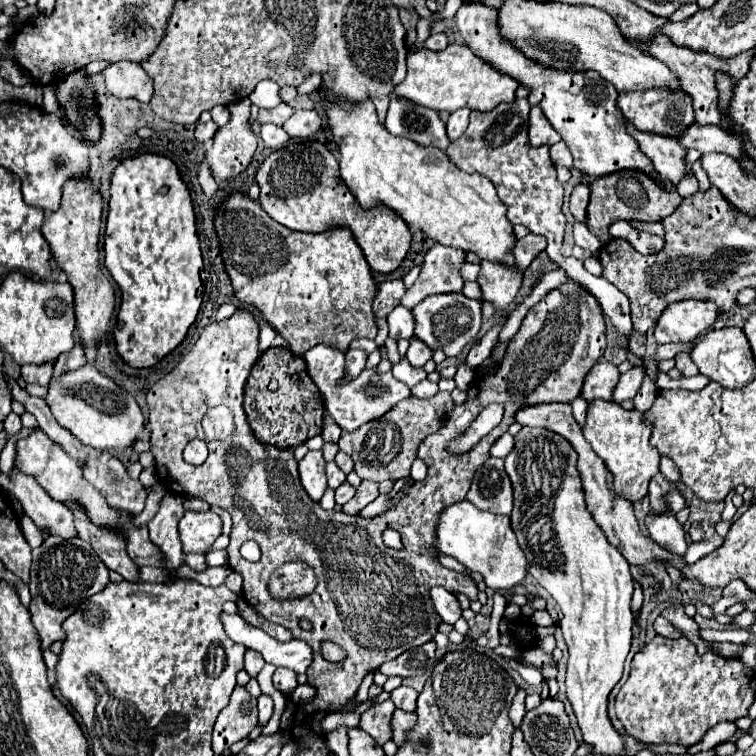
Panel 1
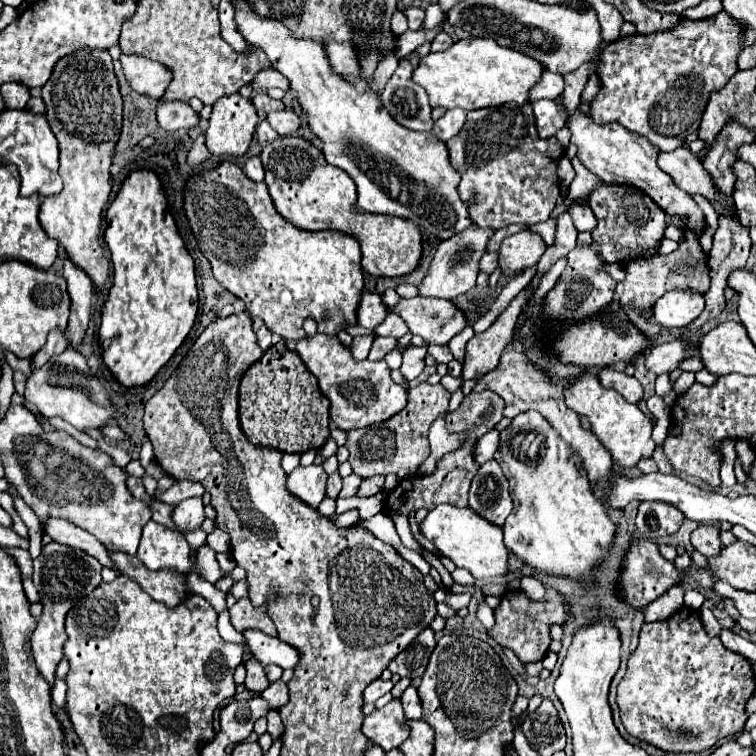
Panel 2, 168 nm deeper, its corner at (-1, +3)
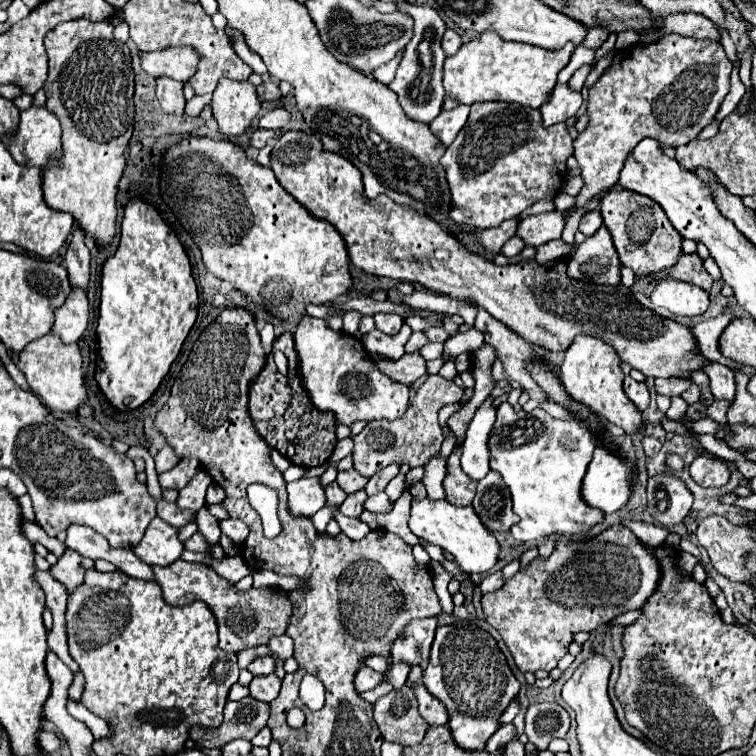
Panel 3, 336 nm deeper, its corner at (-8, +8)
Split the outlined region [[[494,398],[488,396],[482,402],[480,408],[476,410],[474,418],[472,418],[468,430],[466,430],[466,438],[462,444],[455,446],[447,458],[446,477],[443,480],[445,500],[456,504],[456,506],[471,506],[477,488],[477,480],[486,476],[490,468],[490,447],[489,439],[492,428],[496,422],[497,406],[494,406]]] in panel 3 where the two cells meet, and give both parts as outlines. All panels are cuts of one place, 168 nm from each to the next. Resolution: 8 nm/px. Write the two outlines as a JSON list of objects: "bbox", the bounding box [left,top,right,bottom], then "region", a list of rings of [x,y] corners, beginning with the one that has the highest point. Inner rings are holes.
[{"bbox":[460,396,497,481],"region":[[[488,396],[488,398],[482,402],[480,408],[476,410],[474,418],[472,418],[468,430],[466,430],[466,438],[462,443],[463,451],[460,463],[464,472],[466,472],[470,478],[473,478],[474,481],[482,479],[491,469],[489,439],[497,417],[497,406],[494,406],[494,400],[492,396]]]},{"bbox":[443,444,477,506],"region":[[[462,444],[455,446],[447,458],[446,477],[443,480],[445,500],[456,506],[471,506],[475,496],[477,481],[462,469]]]}]

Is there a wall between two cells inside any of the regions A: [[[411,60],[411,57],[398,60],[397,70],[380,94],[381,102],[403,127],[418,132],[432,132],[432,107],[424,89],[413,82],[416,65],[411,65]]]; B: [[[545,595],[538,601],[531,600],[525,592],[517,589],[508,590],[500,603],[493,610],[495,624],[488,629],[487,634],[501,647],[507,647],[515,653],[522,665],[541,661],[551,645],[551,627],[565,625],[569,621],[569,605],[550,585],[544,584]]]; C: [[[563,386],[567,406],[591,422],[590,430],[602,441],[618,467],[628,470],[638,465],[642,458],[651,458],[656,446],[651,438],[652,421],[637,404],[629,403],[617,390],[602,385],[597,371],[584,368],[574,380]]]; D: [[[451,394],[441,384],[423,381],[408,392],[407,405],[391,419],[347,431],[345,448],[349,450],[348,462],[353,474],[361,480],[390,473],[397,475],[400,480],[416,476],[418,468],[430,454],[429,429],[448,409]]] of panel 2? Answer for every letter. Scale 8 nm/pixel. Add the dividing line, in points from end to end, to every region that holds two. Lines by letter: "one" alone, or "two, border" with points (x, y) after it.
A: one
B: one
C: one
D: one

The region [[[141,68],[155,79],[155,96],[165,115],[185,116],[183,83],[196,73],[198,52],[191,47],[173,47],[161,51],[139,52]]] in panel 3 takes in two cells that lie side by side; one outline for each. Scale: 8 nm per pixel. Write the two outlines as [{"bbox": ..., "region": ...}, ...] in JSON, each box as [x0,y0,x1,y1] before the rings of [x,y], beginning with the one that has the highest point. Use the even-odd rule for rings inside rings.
[{"bbox":[139,47,198,83],"region":[[[173,47],[161,51],[139,52],[141,68],[154,79],[170,78],[185,83],[196,73],[198,52],[191,47]]]},{"bbox":[155,79,186,118],"region":[[[155,79],[155,96],[159,100],[161,110],[165,115],[176,118],[185,116],[186,98],[183,94],[183,83],[174,79]]]}]

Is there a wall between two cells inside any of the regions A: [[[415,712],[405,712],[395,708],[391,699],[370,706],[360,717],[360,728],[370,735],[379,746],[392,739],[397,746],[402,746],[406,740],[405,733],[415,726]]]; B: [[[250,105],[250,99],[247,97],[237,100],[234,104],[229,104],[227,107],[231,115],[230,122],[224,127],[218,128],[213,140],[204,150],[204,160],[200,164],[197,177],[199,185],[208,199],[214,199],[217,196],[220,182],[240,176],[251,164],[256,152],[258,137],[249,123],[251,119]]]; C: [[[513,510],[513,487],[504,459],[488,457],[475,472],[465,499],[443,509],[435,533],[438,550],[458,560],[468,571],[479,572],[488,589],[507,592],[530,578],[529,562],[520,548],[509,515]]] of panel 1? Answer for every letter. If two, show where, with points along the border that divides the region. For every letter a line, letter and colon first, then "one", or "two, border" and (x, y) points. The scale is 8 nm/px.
A: two, border (395, 708), (390, 718), (392, 738)
B: two, border (204, 160), (211, 175), (219, 182)
C: two, border (465, 499), (468, 499), (483, 510), (508, 516)

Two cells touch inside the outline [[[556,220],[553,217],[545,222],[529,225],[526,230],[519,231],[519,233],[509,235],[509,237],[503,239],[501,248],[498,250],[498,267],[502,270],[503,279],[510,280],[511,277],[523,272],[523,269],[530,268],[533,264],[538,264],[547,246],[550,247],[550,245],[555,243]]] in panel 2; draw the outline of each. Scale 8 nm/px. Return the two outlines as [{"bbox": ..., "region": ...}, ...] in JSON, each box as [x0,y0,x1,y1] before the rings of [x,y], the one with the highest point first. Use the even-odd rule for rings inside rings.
[{"bbox":[526,218,557,247],"region":[[[550,218],[545,222],[539,222],[535,225],[529,225],[526,230],[533,231],[534,233],[539,233],[541,237],[543,237],[545,243],[550,247],[555,240],[555,231],[557,231],[556,218]]]},{"bbox":[498,230,547,280],"region":[[[523,230],[505,237],[501,243],[501,248],[498,250],[498,267],[502,270],[503,279],[510,280],[511,277],[523,272],[523,269],[530,268],[533,264],[538,264],[547,246],[543,237],[533,231]]]}]

